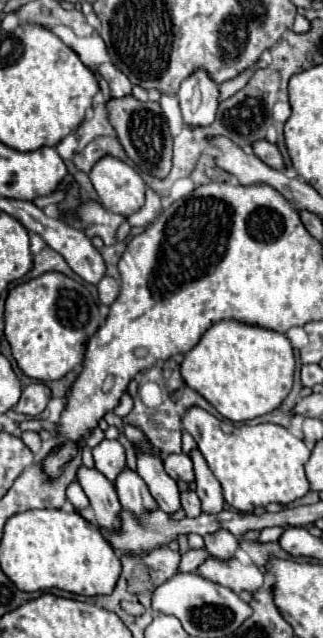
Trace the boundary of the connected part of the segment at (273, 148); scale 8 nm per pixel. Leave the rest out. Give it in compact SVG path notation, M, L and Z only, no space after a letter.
M265 139L253 143L253 153L255 153L263 163L267 163L269 167L275 167L275 169L283 169L283 167L285 167L285 165L283 165L283 157L281 157L277 145L273 145L273 143L265 141Z

